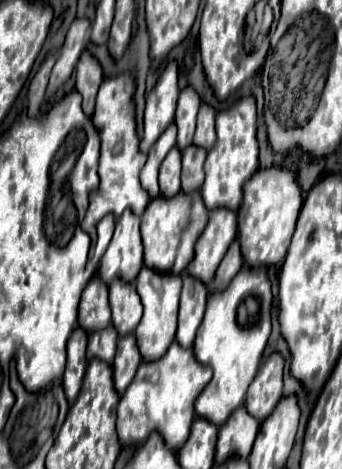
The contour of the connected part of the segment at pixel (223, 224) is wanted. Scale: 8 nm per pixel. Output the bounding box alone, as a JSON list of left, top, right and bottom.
[188,207,236,285]

